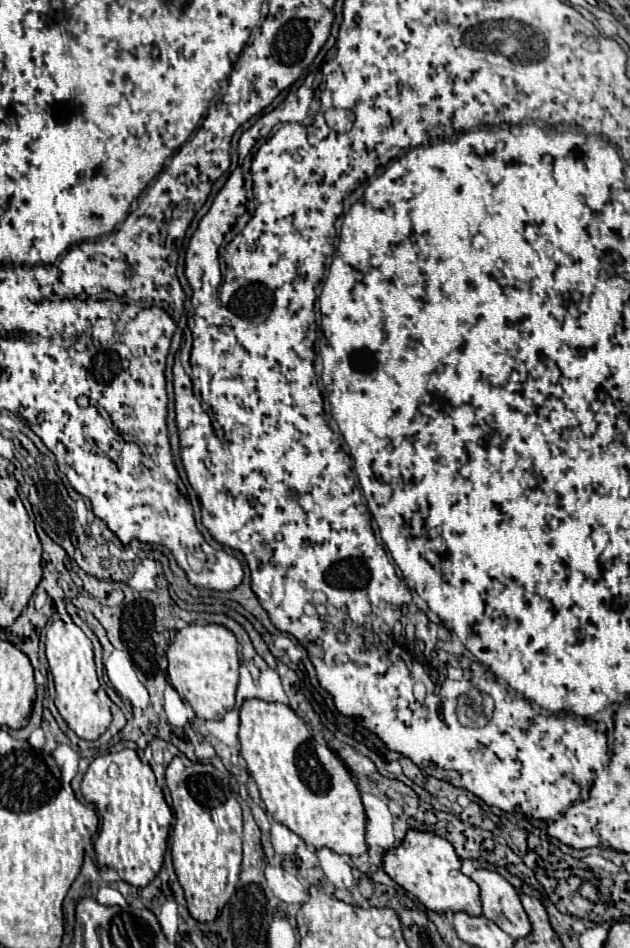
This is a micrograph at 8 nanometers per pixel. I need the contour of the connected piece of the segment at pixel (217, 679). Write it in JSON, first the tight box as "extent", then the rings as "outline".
{"extent":[168,625,238,719],"outline":[[[188,625],[178,631],[168,645],[168,679],[184,701],[192,705],[202,719],[222,719],[236,703],[238,687],[238,641],[234,633],[222,625]]]}

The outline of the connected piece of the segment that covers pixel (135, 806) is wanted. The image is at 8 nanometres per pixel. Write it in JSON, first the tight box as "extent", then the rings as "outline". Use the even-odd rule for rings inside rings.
{"extent":[82,749,172,887],"outline":[[[132,749],[96,757],[84,775],[82,795],[96,805],[102,817],[102,829],[94,841],[98,865],[116,869],[120,879],[134,887],[146,887],[162,867],[172,825],[172,811],[156,785],[150,765],[142,763]],[[112,763],[117,771],[112,771]]]}

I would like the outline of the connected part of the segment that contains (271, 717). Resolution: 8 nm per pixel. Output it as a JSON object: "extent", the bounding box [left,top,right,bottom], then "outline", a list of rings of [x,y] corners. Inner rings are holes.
{"extent":[240,699,368,857],"outline":[[[248,699],[240,709],[240,721],[240,755],[272,819],[292,829],[308,847],[328,847],[352,857],[364,855],[368,851],[366,813],[346,765],[312,737],[288,705]]]}

